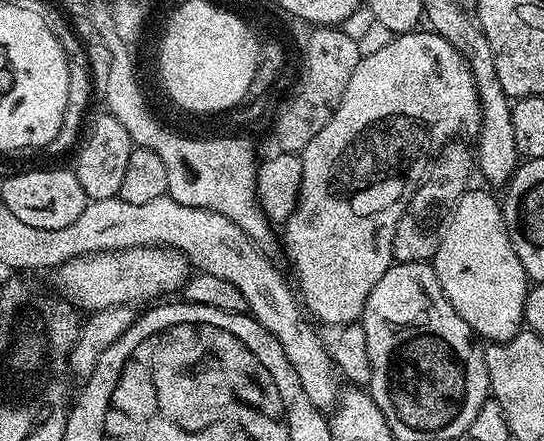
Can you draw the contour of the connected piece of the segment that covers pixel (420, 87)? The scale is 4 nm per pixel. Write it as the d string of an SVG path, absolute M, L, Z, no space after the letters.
M434 31L423 32L400 33L393 37L391 43L381 48L381 51L360 56L357 67L349 78L349 84L345 86L345 95L341 95L341 103L337 103L337 111L333 111L329 123L325 123L325 127L321 127L321 131L317 131L313 143L309 143L309 147L305 147L301 154L303 159L301 191L298 199L295 200L295 209L282 226L281 232L283 232L283 249L287 252L287 261L291 264L292 271L295 272L296 282L294 281L294 284L297 286L298 300L310 316L312 313L320 321L320 326L348 325L362 318L363 308L373 287L377 287L381 275L385 275L385 271L389 271L389 267L393 263L393 231L397 227L409 199L422 181L431 158L452 139L458 138L459 132L478 134L483 112L479 106L479 89L475 85L467 60L450 43L441 39L441 35L437 35Z

